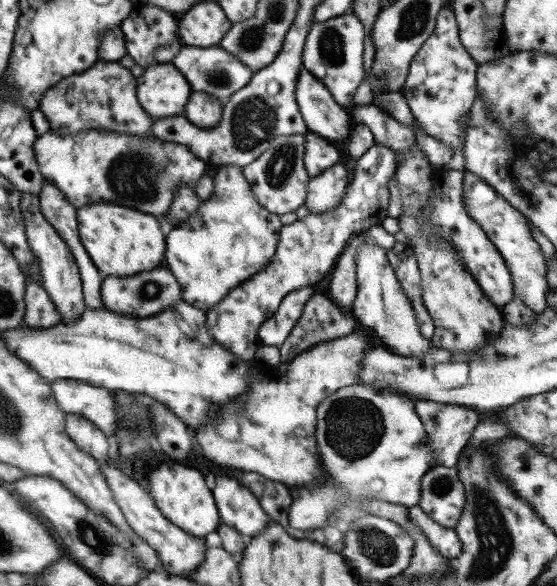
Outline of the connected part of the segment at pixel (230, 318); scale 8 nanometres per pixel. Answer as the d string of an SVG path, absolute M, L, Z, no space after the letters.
M375 142L357 159L353 179L348 182L345 194L335 209L319 214L309 212L302 219L297 218L293 223L283 225L280 228L279 238L271 262L265 265L263 270L256 272L253 276L232 288L217 304L214 304L204 313L206 316L204 326L213 343L221 345L237 359L254 365L254 353L257 347L261 345L257 336L257 329L266 318L272 316L281 299L292 290L311 286L317 280L324 278L325 274L334 266L335 259L353 234L357 234L369 227L380 225L381 221L387 216L386 206L387 200L389 200L387 183L394 174L396 165L393 150L381 142Z

